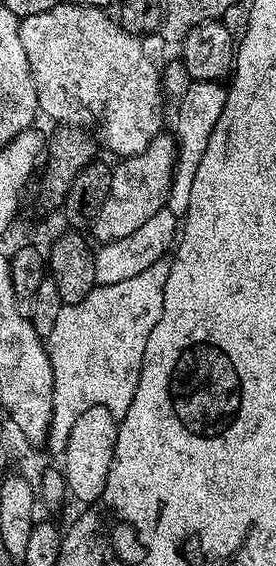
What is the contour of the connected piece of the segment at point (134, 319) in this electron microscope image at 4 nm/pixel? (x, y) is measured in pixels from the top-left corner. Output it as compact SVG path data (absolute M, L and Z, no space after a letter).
M159 264L148 267L132 279L108 286L97 284L80 303L63 305L60 316L52 326L52 335L44 339L52 363L52 419L45 444L58 455L65 454L68 431L72 423L88 411L88 407L104 407L112 415L122 418L132 407L132 395L140 383L144 347L152 327L160 323L164 311L164 283L166 269Z

